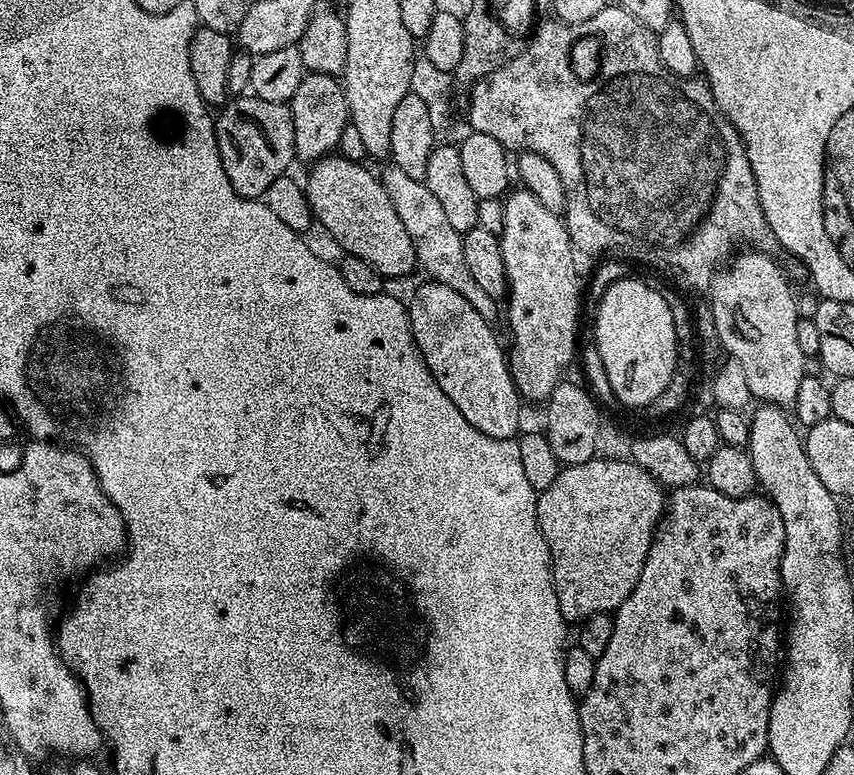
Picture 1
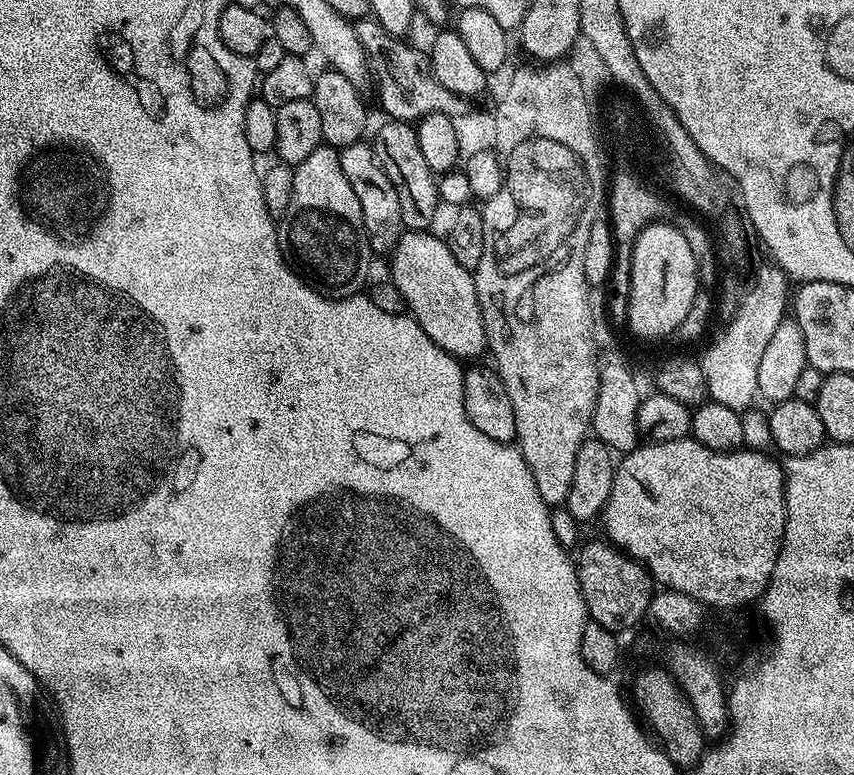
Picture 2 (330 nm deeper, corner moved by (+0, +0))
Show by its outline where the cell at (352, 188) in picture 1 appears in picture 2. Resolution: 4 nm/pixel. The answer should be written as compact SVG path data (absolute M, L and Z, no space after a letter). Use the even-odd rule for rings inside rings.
M428 230L405 231L392 259L390 279L398 286L407 311L420 323L422 330L457 360L479 361L476 359L485 355L488 335L478 302L476 277L454 258L454 254L450 254L447 239L434 237Z

